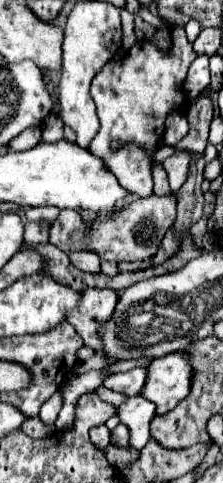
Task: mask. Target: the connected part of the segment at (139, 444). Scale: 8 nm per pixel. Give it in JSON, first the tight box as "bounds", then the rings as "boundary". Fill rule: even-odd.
{"bounds":[118,396,156,450],"boundary":[[[132,396],[118,406],[118,416],[130,430],[130,450],[140,450],[150,440],[148,428],[154,418],[154,410],[156,408],[152,408],[152,404],[148,404],[148,400],[144,400],[142,396]]]}

